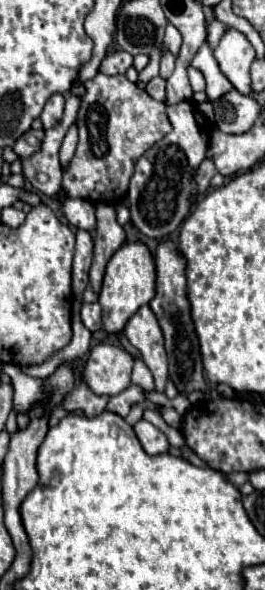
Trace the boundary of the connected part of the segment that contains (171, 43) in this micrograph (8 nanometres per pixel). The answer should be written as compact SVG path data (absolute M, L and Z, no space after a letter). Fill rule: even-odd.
M167 24L167 32L165 32L163 46L167 50L171 50L175 56L179 56L179 50L181 50L181 32L173 24Z

